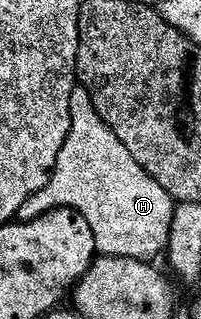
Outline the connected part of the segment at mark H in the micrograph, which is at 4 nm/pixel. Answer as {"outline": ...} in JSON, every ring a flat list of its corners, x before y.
{"outline":[[75,85,72,92,72,124,68,140,64,140,64,148,58,157,56,168,44,188,36,192,20,208,18,218,23,222,30,222,34,218,46,214,49,210,58,210,62,206,69,206,72,210,78,210,88,220,92,228,92,236,96,236,96,248,98,254,108,258,131,258,132,260,154,260,154,257,165,255,166,245,170,239,172,228,172,216,176,205,170,193,149,174,145,168,124,148,124,144,108,128,108,124,96,112,94,101,90,99,85,86]]}

